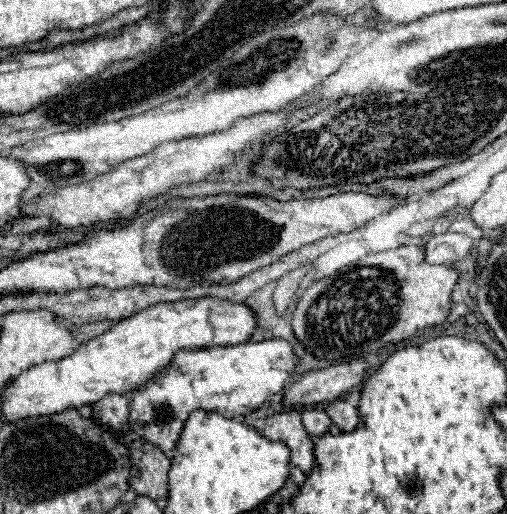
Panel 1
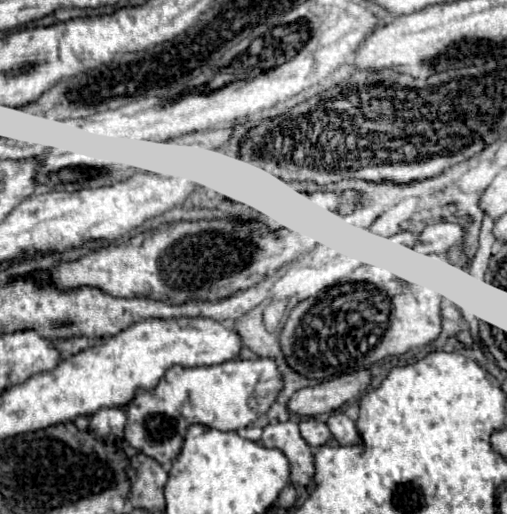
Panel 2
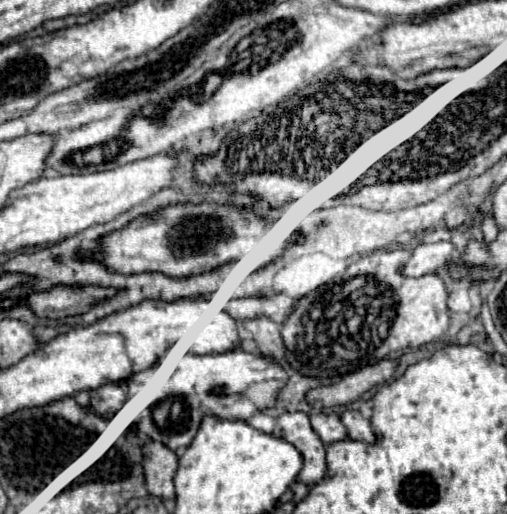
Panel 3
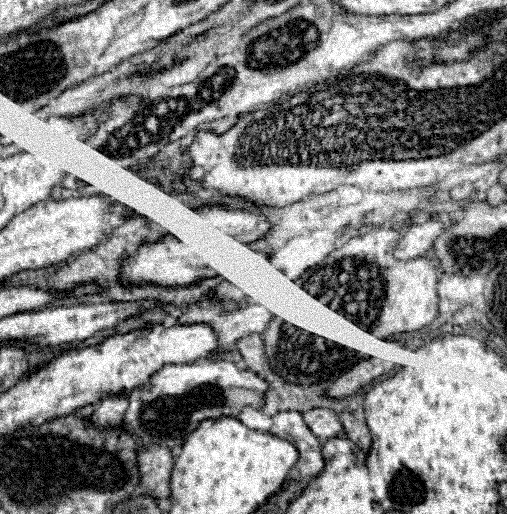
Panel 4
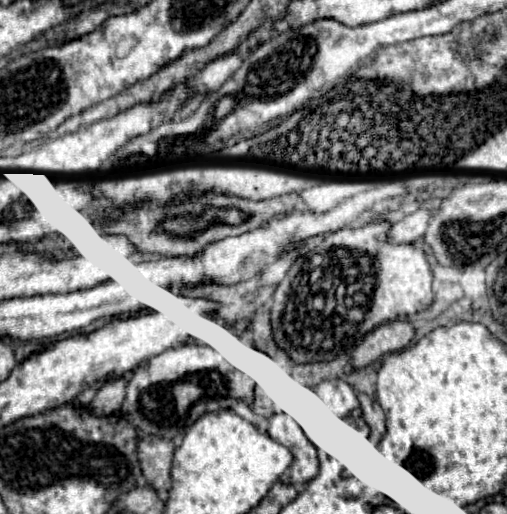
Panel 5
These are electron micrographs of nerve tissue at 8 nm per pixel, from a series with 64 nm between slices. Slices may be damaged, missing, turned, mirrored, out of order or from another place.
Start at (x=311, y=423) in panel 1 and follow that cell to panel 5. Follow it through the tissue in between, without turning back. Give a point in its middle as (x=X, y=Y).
(x=339, y=400)

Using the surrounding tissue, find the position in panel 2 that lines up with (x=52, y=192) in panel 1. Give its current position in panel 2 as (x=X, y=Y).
(x=50, y=197)

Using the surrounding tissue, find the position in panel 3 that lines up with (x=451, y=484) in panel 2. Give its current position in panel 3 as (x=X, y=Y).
(x=464, y=476)

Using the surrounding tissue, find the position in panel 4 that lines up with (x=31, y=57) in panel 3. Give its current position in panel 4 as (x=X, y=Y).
(x=43, y=49)

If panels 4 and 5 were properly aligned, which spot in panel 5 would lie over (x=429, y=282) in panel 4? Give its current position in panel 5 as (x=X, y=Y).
(x=431, y=268)

